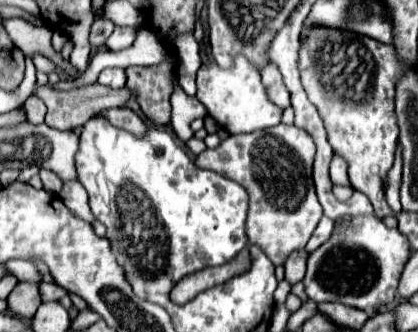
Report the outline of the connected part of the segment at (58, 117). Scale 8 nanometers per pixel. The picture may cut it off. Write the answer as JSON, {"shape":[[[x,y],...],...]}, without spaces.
{"shape":[[[93,83],[93,85],[77,87],[77,89],[71,89],[71,91],[55,91],[51,87],[39,87],[37,97],[47,105],[45,121],[47,121],[49,127],[55,127],[55,129],[61,129],[61,131],[73,131],[77,127],[83,127],[93,113],[99,113],[103,109],[111,109],[111,107],[123,107],[127,103],[127,99],[131,97],[131,93],[125,87],[117,91],[117,89]]]}

